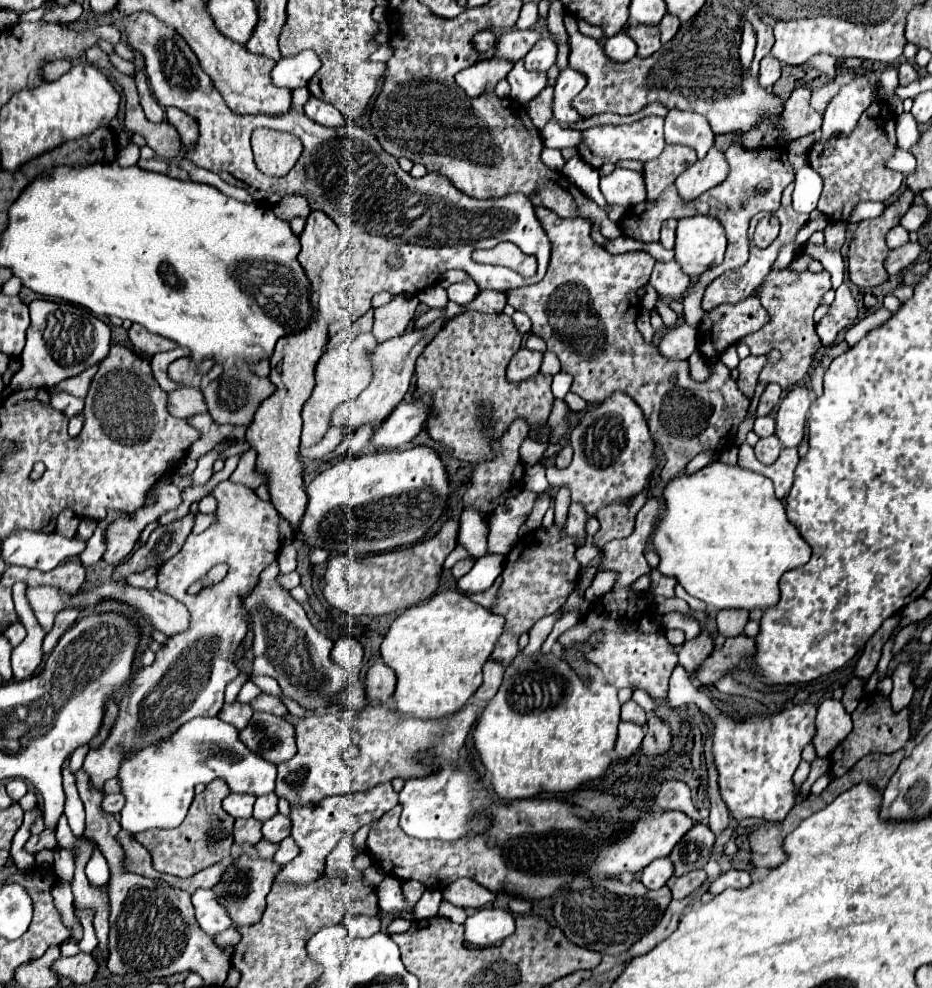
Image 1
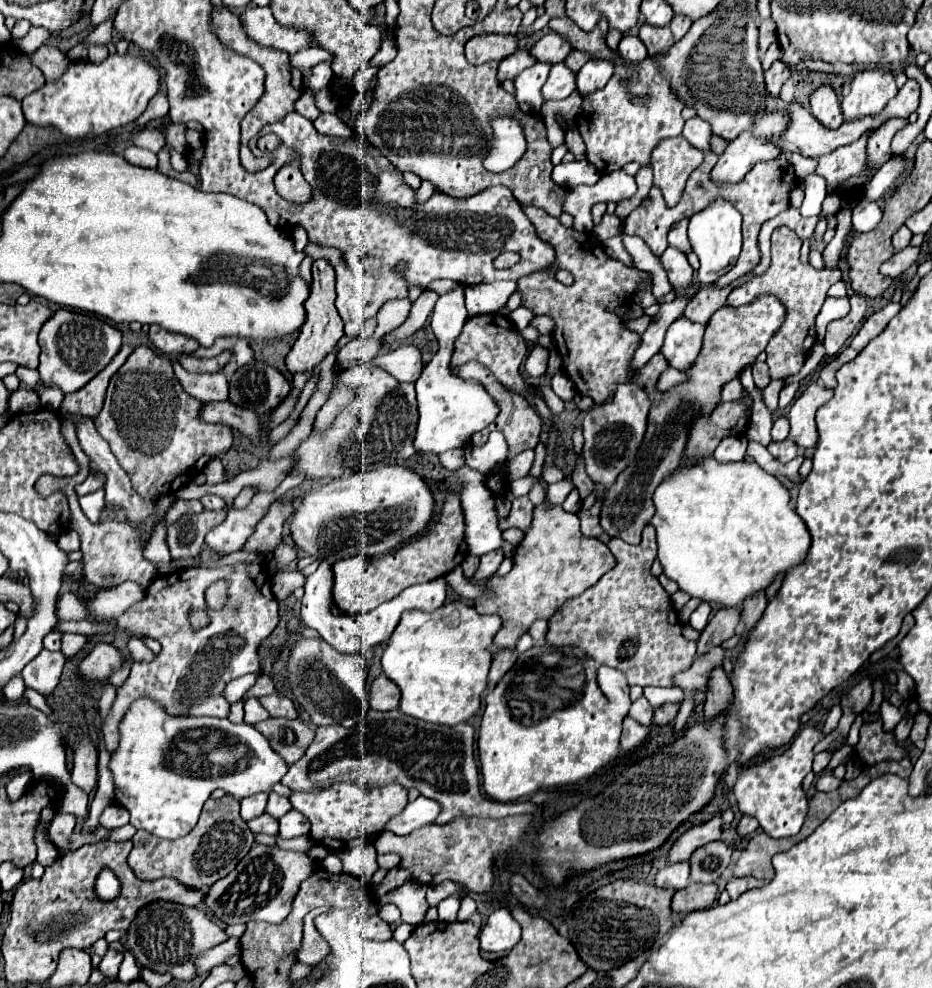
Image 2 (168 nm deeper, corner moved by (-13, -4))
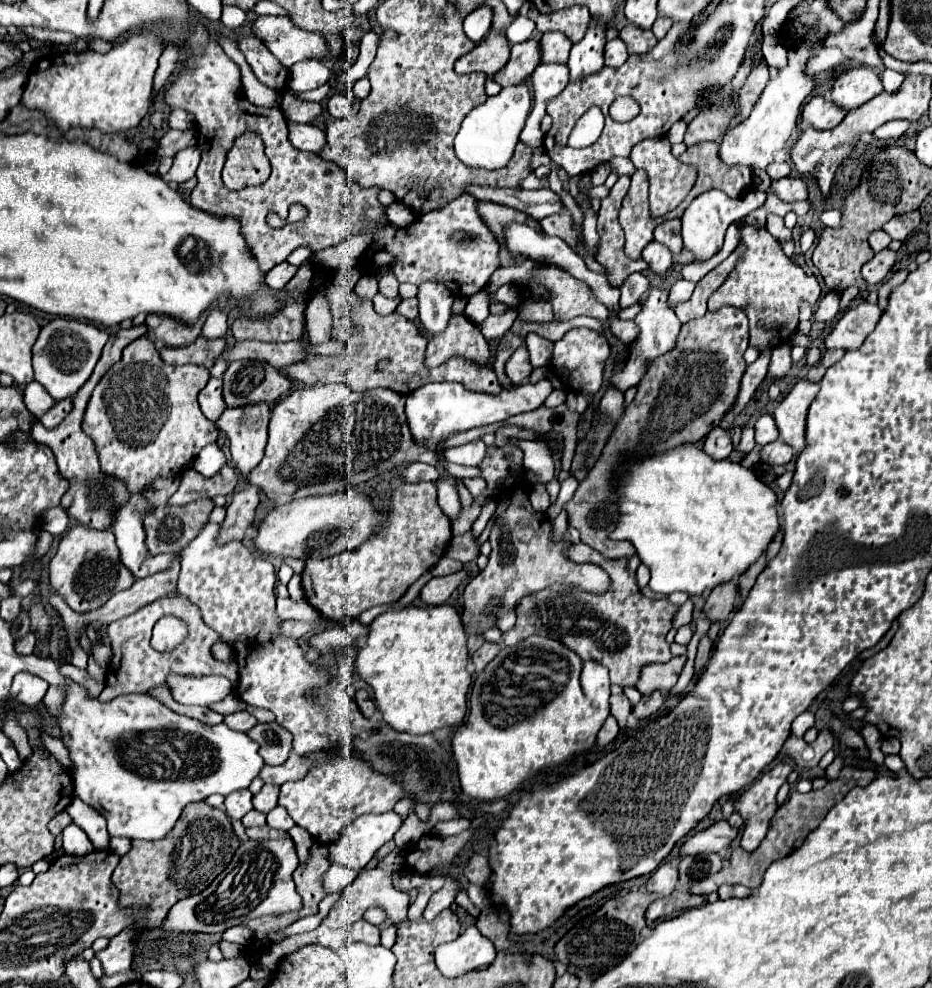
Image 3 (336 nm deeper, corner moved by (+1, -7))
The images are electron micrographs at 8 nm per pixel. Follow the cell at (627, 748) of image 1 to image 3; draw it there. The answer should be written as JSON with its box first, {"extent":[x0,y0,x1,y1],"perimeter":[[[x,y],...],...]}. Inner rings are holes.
{"extent":[596,717,620,747],"perimeter":[[[608,717],[606,721],[604,721],[604,725],[602,725],[602,729],[598,731],[598,737],[596,737],[596,743],[600,745],[600,747],[604,747],[604,745],[608,745],[616,735],[618,735],[618,731],[620,731],[620,727],[618,727],[618,723],[614,721],[614,717]]]}

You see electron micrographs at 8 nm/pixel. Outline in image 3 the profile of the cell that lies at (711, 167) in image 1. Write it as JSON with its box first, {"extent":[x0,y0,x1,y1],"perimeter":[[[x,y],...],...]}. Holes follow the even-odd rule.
{"extent":[720,45,816,169],"perimeter":[[[796,45],[788,49],[788,65],[778,69],[778,75],[768,81],[760,99],[756,101],[748,119],[732,127],[720,145],[720,159],[728,165],[746,165],[750,169],[766,169],[774,161],[774,153],[780,151],[796,129],[800,107],[816,87],[814,79],[806,75],[806,63],[814,55],[810,45]]]}

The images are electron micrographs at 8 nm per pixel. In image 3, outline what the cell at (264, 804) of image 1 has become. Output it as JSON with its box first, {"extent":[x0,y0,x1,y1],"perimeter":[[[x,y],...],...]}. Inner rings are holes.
{"extent":[252,785,280,813],"perimeter":[[[264,785],[264,787],[254,795],[254,799],[252,799],[254,809],[258,809],[258,811],[262,811],[262,813],[272,811],[272,809],[276,807],[276,803],[278,803],[278,795],[280,795],[280,787],[276,787],[276,785]]]}

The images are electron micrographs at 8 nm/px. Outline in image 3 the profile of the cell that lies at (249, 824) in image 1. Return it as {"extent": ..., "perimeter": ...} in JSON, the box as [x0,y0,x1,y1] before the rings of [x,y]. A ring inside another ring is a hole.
{"extent":[242,809,266,827],"perimeter":[[[252,809],[250,813],[246,813],[246,815],[242,817],[242,823],[244,823],[244,827],[264,825],[264,823],[266,823],[266,815],[264,815],[264,813],[260,813],[260,811],[256,811],[256,809]]]}

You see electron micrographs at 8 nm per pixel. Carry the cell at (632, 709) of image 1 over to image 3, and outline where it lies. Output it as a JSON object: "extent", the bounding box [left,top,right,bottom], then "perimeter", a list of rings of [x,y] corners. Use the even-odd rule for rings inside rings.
{"extent":[610,693,632,729],"perimeter":[[[622,693],[610,697],[610,715],[616,717],[620,729],[626,727],[626,719],[628,719],[630,713],[632,713],[632,705],[630,705],[630,701]]]}

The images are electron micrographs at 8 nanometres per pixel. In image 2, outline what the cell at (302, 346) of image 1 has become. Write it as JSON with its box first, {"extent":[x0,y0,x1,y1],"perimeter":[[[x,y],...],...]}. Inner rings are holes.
{"extent":[286,258,344,374],"perimeter":[[[320,258],[314,260],[312,264],[312,284],[310,284],[310,298],[306,300],[306,324],[300,330],[300,336],[296,338],[294,346],[290,348],[288,356],[286,356],[286,368],[288,372],[294,374],[318,374],[320,362],[334,352],[334,348],[338,346],[340,338],[344,336],[344,322],[338,316],[338,310],[334,306],[336,300],[336,290],[334,290],[334,266]]]}

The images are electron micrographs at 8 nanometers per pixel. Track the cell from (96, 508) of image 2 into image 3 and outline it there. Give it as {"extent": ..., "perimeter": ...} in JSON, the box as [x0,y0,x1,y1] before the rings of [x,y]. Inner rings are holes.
{"extent":[42,505,70,537],"perimeter":[[[60,505],[42,511],[42,529],[52,533],[54,537],[62,535],[68,529],[68,521],[70,521],[70,517]]]}

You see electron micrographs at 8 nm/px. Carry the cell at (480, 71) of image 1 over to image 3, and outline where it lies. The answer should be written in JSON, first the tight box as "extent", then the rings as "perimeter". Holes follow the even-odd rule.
{"extent":[492,39,540,87],"perimeter":[[[528,39],[524,43],[512,45],[510,61],[492,79],[496,83],[500,83],[502,87],[518,85],[518,81],[530,79],[534,69],[540,65],[540,61],[538,61],[538,41],[540,39]]]}

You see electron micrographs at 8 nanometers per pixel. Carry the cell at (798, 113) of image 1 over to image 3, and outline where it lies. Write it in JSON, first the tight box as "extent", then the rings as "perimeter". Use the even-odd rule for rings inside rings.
{"extent":[802,95,846,129],"perimeter":[[[816,95],[812,97],[804,111],[802,111],[802,121],[804,125],[810,125],[814,129],[832,129],[836,127],[842,119],[846,117],[846,111],[832,101],[826,101],[824,97]]]}

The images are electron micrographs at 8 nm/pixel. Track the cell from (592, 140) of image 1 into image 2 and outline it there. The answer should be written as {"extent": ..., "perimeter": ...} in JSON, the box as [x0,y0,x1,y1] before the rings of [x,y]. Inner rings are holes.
{"extent":[576,56,684,174],"perimeter":[[[648,56],[644,62],[636,66],[640,68],[638,82],[626,84],[624,80],[628,80],[630,70],[624,66],[616,66],[614,76],[604,88],[584,96],[582,112],[576,118],[578,120],[576,126],[586,144],[586,158],[590,164],[594,164],[600,170],[600,174],[610,174],[614,170],[620,170],[628,162],[638,162],[640,166],[648,166],[650,154],[656,148],[656,144],[666,138],[674,138],[682,132],[684,120],[680,112],[684,108],[684,102],[676,98],[668,82],[662,78],[654,58]],[[634,94],[636,96],[648,94],[648,104],[634,106],[630,100],[630,96]]]}

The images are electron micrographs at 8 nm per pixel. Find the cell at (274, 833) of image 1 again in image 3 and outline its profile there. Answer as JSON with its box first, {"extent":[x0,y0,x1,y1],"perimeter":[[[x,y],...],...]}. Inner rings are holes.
{"extent":[268,805,294,831],"perimeter":[[[276,805],[270,813],[268,813],[268,825],[272,829],[280,829],[280,831],[290,831],[294,827],[292,817],[288,815],[288,811],[280,805]]]}

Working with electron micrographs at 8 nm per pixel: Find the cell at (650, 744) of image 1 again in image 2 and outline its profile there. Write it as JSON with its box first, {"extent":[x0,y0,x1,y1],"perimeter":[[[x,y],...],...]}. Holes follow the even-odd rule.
{"extent":[654,704,680,726],"perimeter":[[[664,704],[662,708],[658,708],[654,712],[654,724],[658,724],[658,726],[672,724],[676,714],[678,714],[678,708],[680,708],[680,704]]]}

